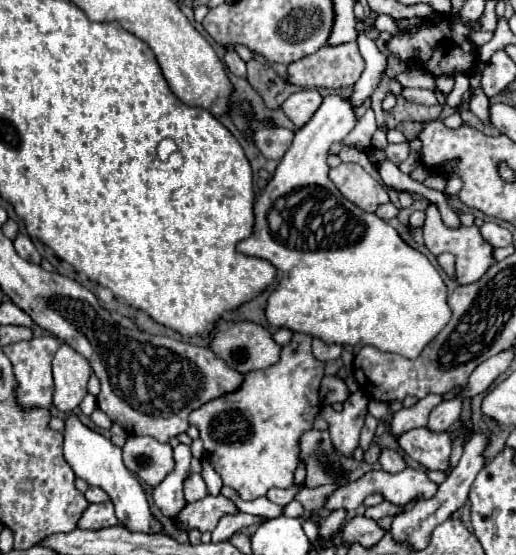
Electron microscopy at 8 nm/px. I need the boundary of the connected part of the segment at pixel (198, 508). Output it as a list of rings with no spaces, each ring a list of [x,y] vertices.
[[[207,494],[205,498],[201,498],[193,504],[185,504],[175,518],[175,526],[181,532],[189,532],[193,528],[199,532],[213,532],[217,522],[225,514],[237,514],[237,512],[239,510],[237,510],[235,502],[225,498],[223,494],[217,494],[217,496]]]

